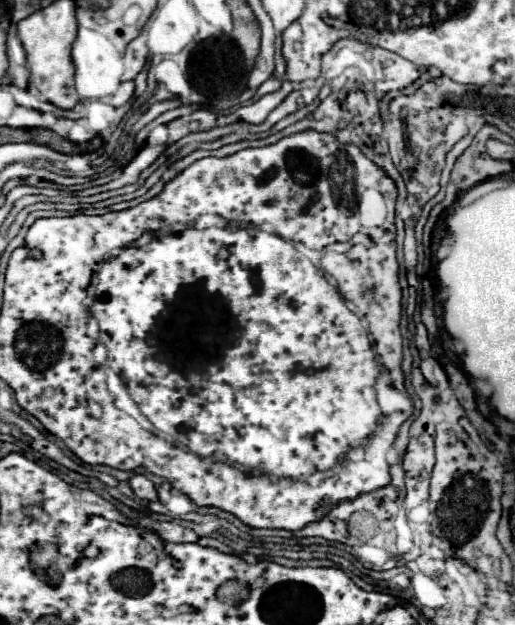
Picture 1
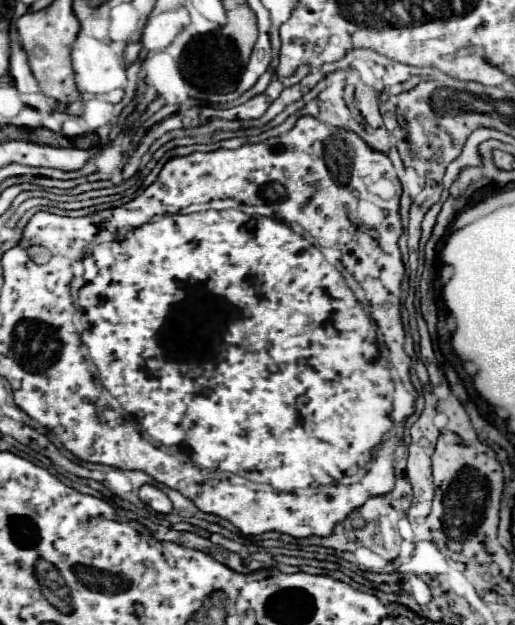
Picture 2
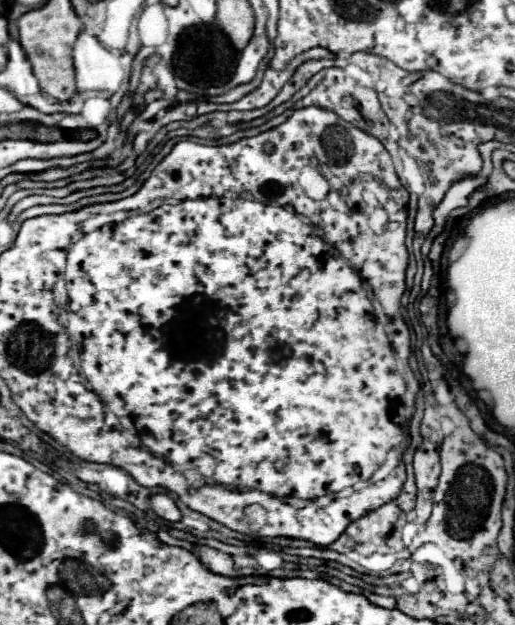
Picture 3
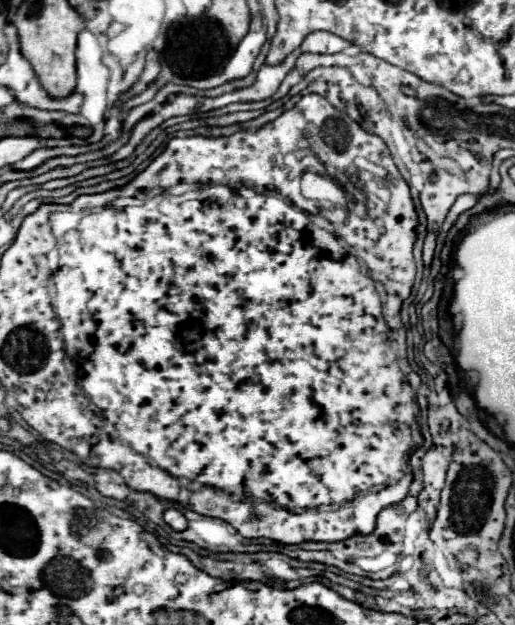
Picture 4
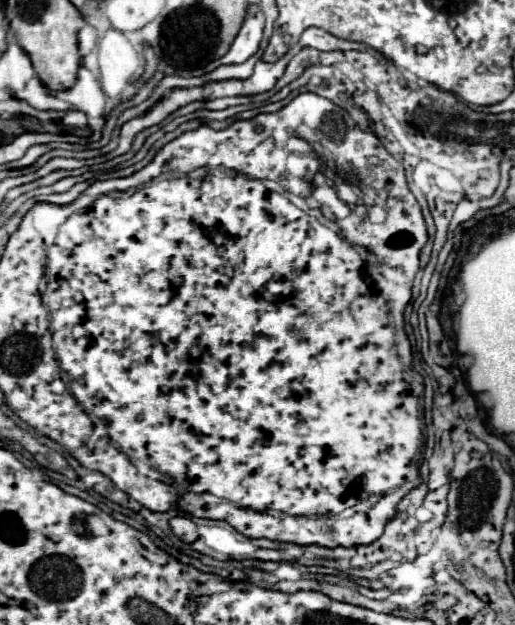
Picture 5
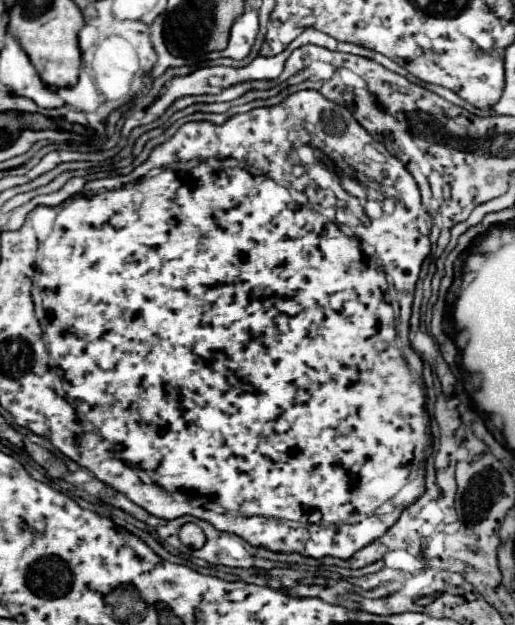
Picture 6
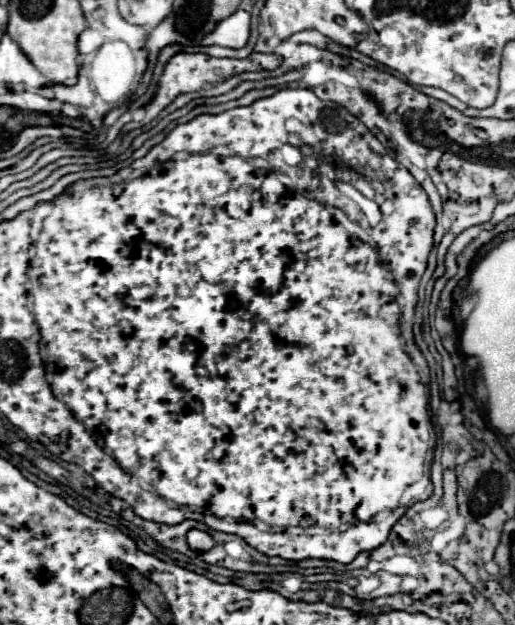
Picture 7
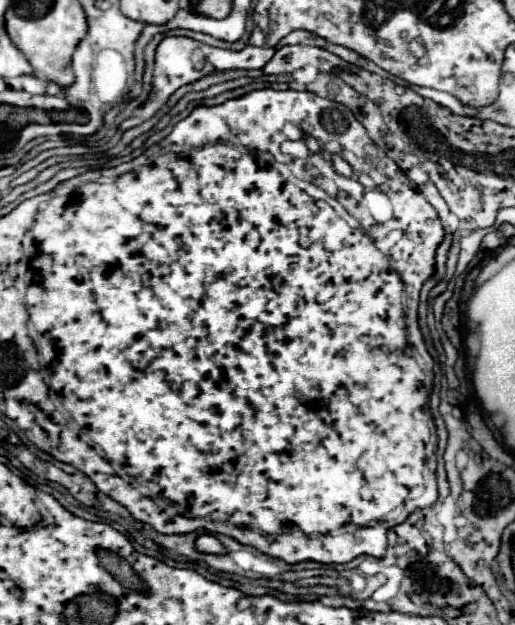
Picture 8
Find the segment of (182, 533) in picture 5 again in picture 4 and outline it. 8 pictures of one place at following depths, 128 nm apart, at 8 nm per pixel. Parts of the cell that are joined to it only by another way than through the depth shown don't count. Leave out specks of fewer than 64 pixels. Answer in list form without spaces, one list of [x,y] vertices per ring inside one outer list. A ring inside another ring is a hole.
[[[176,508],[164,510],[164,522],[170,524],[174,530],[186,530],[186,528],[188,528],[188,520],[186,520],[184,514],[178,512]]]

